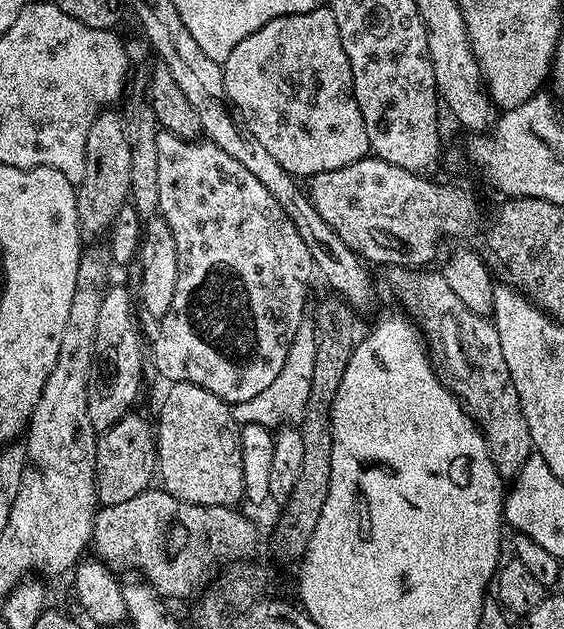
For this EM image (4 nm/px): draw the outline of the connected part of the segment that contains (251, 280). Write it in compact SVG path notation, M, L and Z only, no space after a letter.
M158 130L157 144L159 145L159 205L157 211L162 219L167 221L167 225L171 225L171 233L175 233L175 249L179 257L179 281L175 285L175 298L171 301L171 309L167 309L167 313L159 321L161 327L157 331L157 336L153 339L153 367L162 375L163 378L169 379L170 384L174 383L194 383L203 389L207 389L211 393L215 393L215 397L219 397L223 402L236 405L243 401L251 401L251 397L256 397L259 393L263 393L263 389L267 389L267 385L271 385L271 381L275 381L275 377L279 375L279 369L283 369L283 365L287 359L289 352L289 344L292 343L294 337L297 336L297 330L303 326L304 317L307 315L307 307L305 311L305 294L309 291L309 278L314 278L315 268L313 266L313 258L307 249L307 245L303 245L303 237L299 237L299 233L295 229L293 222L287 217L287 213L283 213L283 209L279 209L279 201L275 201L275 197L271 197L271 193L267 193L265 186L259 182L255 176L243 169L243 165L239 165L239 161L235 161L235 157L231 157L227 153L223 153L223 149L219 149L219 145L208 141L198 141L197 139L184 139L170 131Z

